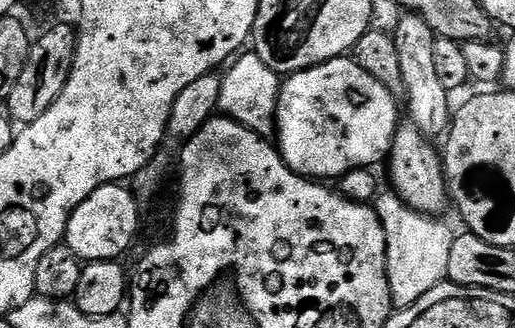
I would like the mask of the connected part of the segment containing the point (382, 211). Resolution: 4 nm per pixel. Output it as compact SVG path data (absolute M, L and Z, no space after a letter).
M395 194L388 195L378 195L375 207L387 242L385 265L389 275L391 302L394 309L400 310L419 302L419 298L423 298L427 290L435 290L435 286L448 281L447 261L451 259L455 232L454 229L449 229L441 218L417 212L411 206L404 204Z

